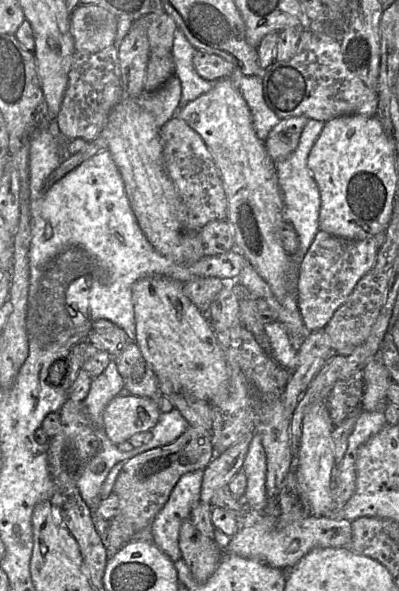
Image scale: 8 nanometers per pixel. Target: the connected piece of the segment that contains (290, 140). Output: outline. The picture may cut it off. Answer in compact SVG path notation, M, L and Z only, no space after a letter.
M306 117L282 119L270 131L264 144L269 156L275 162L288 158L294 152L308 120Z

